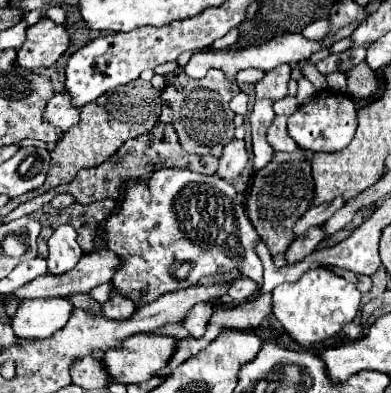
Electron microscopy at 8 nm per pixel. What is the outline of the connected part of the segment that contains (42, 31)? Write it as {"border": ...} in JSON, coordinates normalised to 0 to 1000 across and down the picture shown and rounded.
{"border":[[[107,46],[66,76],[66,107],[46,127],[46,163],[72,178],[133,168],[174,122],[179,97],[169,66]]]}

